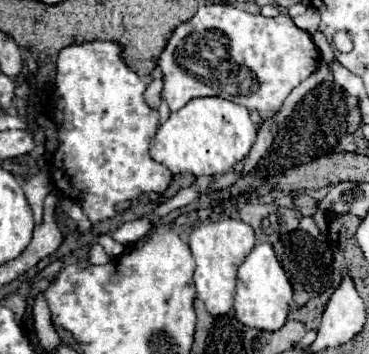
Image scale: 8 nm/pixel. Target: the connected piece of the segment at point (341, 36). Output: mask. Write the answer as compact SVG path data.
M345 31L335 33L333 43L335 48L341 52L350 52L353 49L353 42Z

